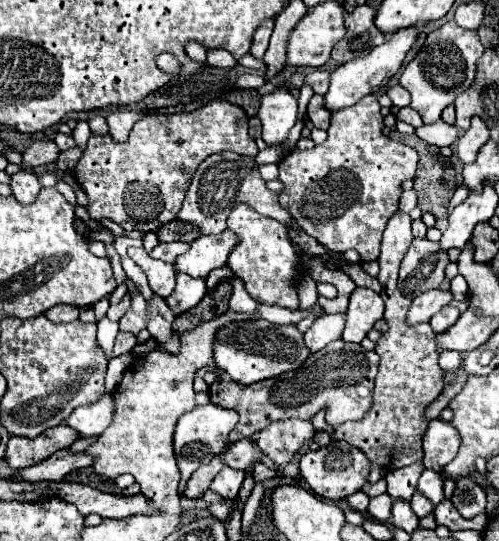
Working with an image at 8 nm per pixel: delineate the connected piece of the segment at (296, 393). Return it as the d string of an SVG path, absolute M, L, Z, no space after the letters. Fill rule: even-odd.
M335 340L327 348L311 354L311 358L295 372L281 374L277 378L261 380L255 384L237 384L229 374L221 372L213 386L209 388L211 402L221 408L233 408L239 412L239 424L229 434L229 442L225 449L213 457L207 466L201 466L193 472L189 478L183 496L185 498L199 498L203 496L215 474L224 467L223 456L225 450L230 448L237 440L243 440L245 436L251 436L251 432L261 432L271 422L283 420L283 418L303 418L311 420L319 410L325 410L327 424L333 428L347 422L347 420L361 420L365 412L371 408L373 400L373 380L377 376L379 368L379 356L375 352L367 352L361 344L351 344L345 340Z

